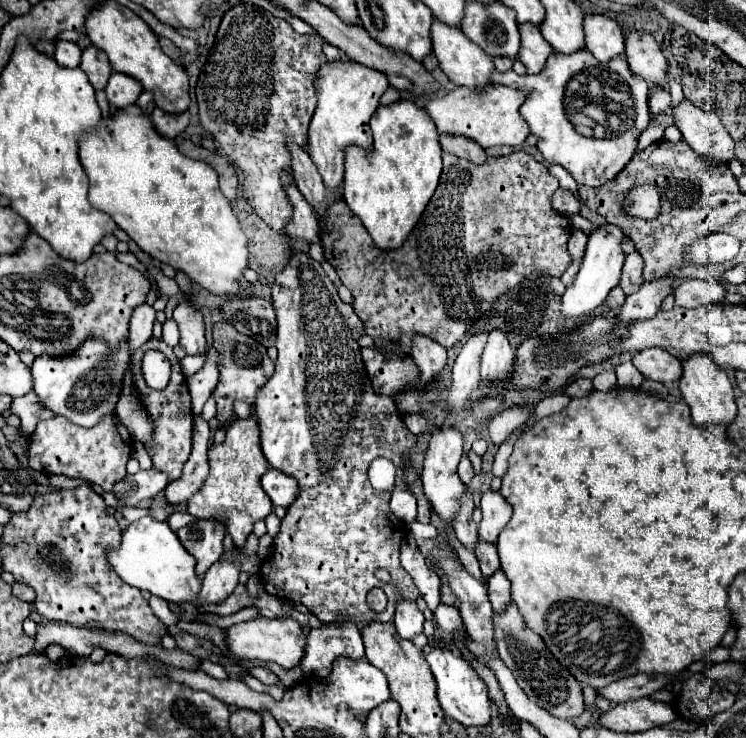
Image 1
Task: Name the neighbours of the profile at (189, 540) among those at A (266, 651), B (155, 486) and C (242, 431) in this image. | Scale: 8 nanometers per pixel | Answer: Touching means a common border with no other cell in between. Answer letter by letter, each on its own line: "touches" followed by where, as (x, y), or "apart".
A: apart
B: apart
C: touches (216, 519)

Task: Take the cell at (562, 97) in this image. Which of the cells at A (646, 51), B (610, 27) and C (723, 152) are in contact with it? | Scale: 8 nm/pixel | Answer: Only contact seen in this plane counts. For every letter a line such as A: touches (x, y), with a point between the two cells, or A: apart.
A: touches (635, 73)
B: touches (600, 60)
C: touches (672, 117)

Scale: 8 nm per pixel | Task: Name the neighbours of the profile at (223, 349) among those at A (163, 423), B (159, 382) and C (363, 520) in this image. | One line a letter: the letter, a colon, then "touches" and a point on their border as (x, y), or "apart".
A: apart
B: apart
C: touches (265, 383)

